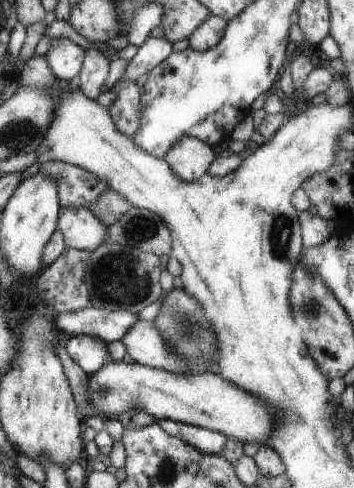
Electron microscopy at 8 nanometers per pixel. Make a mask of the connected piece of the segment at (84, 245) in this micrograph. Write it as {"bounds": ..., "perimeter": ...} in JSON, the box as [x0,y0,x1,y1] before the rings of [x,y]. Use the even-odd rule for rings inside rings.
{"bounds":[56,206,106,252],"perimeter":[[[61,206],[56,224],[56,229],[62,233],[64,244],[69,249],[91,252],[102,244],[106,234],[106,227],[87,207]]]}

